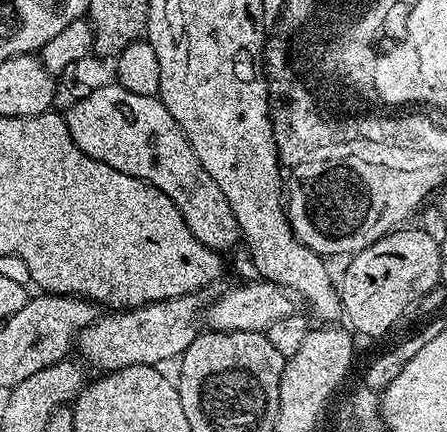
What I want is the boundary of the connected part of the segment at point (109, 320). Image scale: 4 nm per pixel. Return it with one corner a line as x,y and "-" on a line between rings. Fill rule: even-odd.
194,293
103,315
77,335
76,352
102,374
128,366
162,366
165,360
177,361
199,335
200,330
193,323
202,314
199,299

